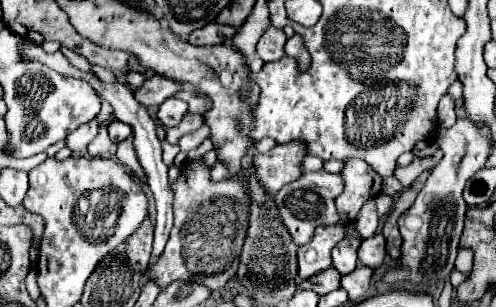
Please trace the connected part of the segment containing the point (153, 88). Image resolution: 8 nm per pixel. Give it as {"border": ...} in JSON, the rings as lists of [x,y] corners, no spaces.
{"border":[[[155,74],[149,80],[145,80],[145,84],[135,92],[135,98],[147,108],[147,110],[157,110],[167,98],[175,96],[177,92],[183,90],[183,84],[177,80],[171,80],[167,76]]]}

